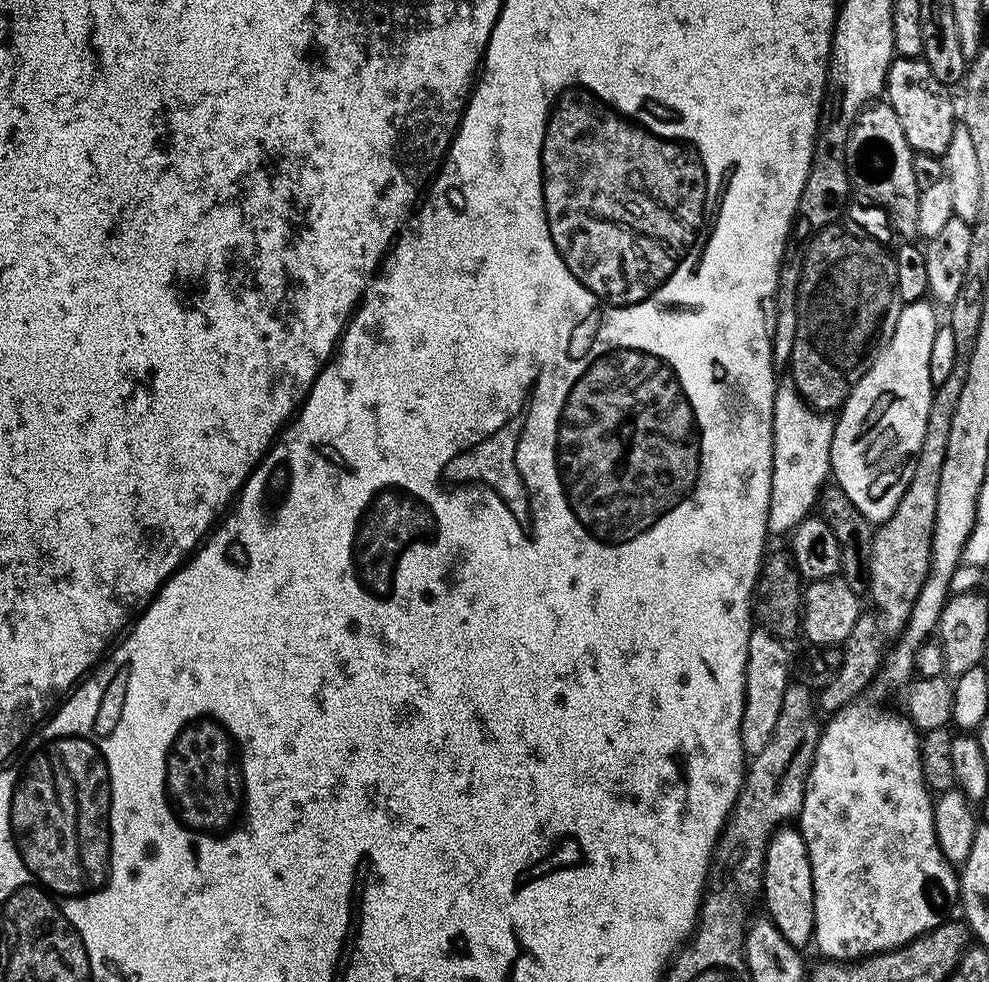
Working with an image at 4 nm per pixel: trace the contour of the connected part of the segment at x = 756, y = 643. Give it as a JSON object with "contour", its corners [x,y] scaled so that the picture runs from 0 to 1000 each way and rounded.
{"contour":[[[767,637],[761,638],[756,651],[754,703],[752,704],[752,726],[748,751],[753,767],[757,771],[770,768],[770,764],[775,764],[775,756],[779,756],[783,747],[783,739],[787,739],[787,727],[791,723],[791,707],[795,707],[799,696],[797,659],[794,653],[788,652],[786,648]]]}

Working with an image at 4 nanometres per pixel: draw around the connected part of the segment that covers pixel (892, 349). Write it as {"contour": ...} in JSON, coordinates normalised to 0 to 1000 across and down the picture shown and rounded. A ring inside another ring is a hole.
{"contour":[[[937,304],[926,305],[923,310],[911,313],[908,332],[904,332],[904,344],[900,344],[880,377],[876,377],[874,384],[861,394],[857,406],[848,416],[849,425],[846,423],[843,428],[845,437],[839,458],[840,484],[844,492],[854,500],[855,506],[886,536],[904,523],[922,486],[922,474],[932,454],[932,442],[936,442],[936,422],[940,422],[944,398],[940,385],[940,352],[944,352],[944,340],[948,333],[945,316]]]}

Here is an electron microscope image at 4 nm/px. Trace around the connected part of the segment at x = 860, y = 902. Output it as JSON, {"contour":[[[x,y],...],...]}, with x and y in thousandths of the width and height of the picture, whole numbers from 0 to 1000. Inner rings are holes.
{"contour":[[[871,711],[855,718],[851,723],[840,726],[841,733],[832,738],[829,755],[821,773],[815,796],[815,809],[811,817],[811,825],[807,832],[807,842],[815,857],[815,866],[819,874],[819,886],[823,898],[823,939],[825,952],[823,965],[830,969],[833,978],[860,980],[876,974],[885,974],[888,969],[899,969],[902,965],[910,965],[927,957],[932,951],[944,947],[954,940],[959,929],[970,918],[971,893],[968,885],[956,874],[950,865],[944,841],[943,808],[938,805],[938,797],[934,794],[934,785],[930,775],[930,755],[927,742],[923,740],[917,728],[906,725],[893,725],[886,717],[877,717],[877,712]]]}

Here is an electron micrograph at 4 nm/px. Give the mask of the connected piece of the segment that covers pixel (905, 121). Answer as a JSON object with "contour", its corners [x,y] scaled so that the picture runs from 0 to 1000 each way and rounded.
{"contour":[[[906,57],[898,72],[894,92],[896,104],[904,116],[908,116],[908,124],[912,124],[912,133],[916,135],[916,145],[920,145],[923,156],[953,160],[969,129],[969,106],[963,103],[959,95],[962,93],[952,84],[948,84],[944,75],[940,75],[940,67],[936,67],[933,59]]]}

